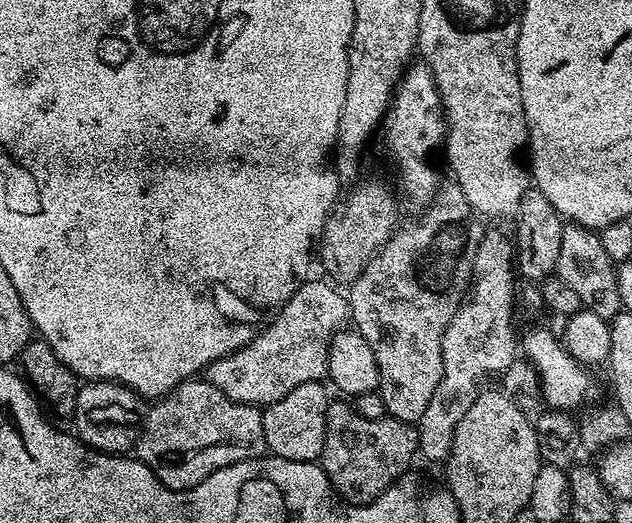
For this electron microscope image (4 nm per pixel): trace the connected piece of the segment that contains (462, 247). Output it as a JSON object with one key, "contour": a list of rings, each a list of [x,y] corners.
{"contour":[[[450,183],[442,193],[440,190],[428,202],[427,208],[429,210],[418,221],[413,221],[410,225],[402,224],[394,232],[389,242],[371,259],[371,263],[367,263],[367,267],[363,267],[359,279],[355,279],[347,289],[349,316],[352,324],[355,326],[357,332],[363,335],[363,339],[367,339],[367,343],[371,343],[371,351],[375,351],[375,361],[381,372],[379,394],[381,393],[381,401],[385,404],[384,412],[397,421],[407,421],[410,423],[417,423],[419,421],[427,405],[431,403],[431,397],[435,394],[435,389],[439,387],[439,383],[443,379],[444,367],[443,355],[441,354],[443,335],[447,331],[448,324],[451,323],[451,319],[454,318],[455,313],[459,311],[461,305],[466,304],[467,294],[470,292],[470,286],[473,280],[473,264],[475,263],[476,249],[481,243],[483,234],[483,226],[481,227],[481,224],[483,224],[482,218],[473,209],[471,203],[467,201],[460,186],[456,183]]]}

